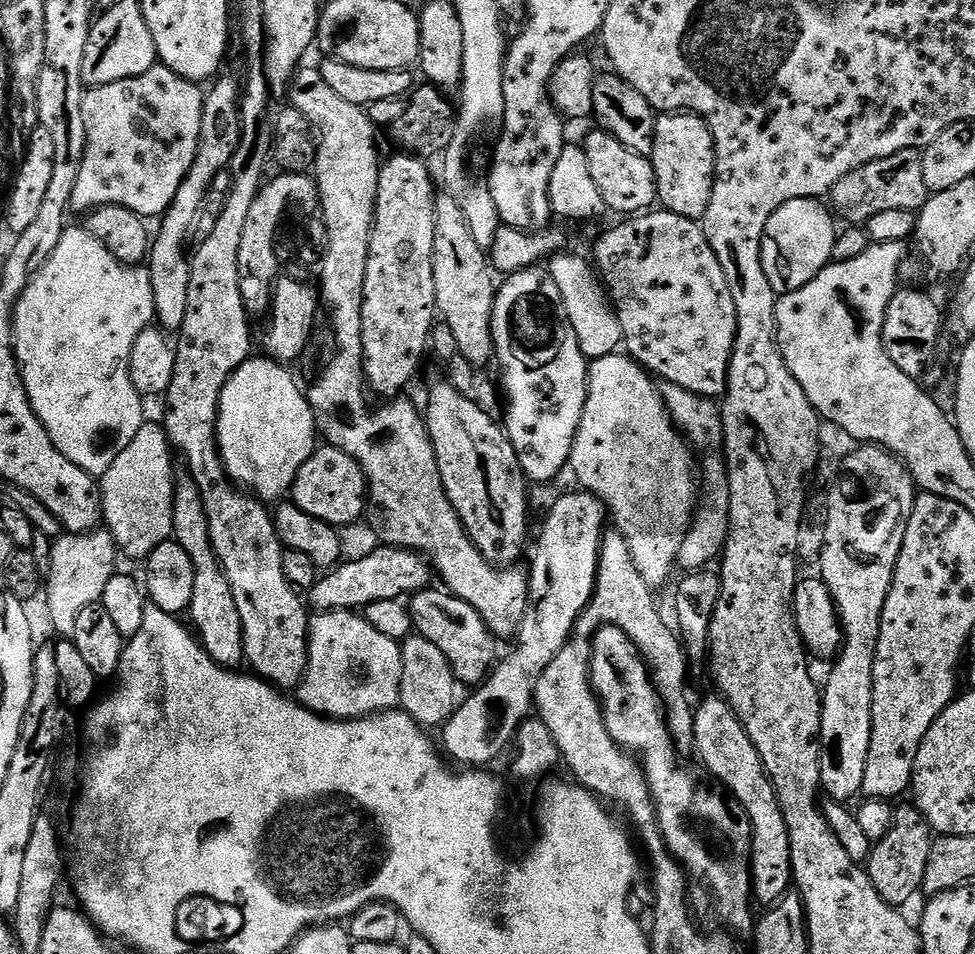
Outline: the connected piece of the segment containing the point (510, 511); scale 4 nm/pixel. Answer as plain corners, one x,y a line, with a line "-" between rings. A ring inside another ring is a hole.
436,384
428,392
424,423
434,446
442,486
465,532
489,562
512,566
528,544
529,485
501,421
474,401
472,396
458,394
452,384

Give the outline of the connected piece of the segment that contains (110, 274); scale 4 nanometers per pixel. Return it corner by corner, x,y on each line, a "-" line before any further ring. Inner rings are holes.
65,227
58,246
54,246
54,254
50,254
48,261
40,267
36,277
28,283
26,290
17,300
16,311
12,317
12,335
16,349
16,362
20,365
20,377
24,379
26,394
30,398
30,406
36,417
42,422
46,434
50,434
54,446
66,458
70,458
70,462
74,462
74,466
82,466
82,470
86,470
91,476
100,478
104,472
108,471
111,463
130,446
130,442
133,442
134,436
138,434
139,428
146,421
145,401
130,380
128,363
138,334
149,328
156,319
154,286
147,267
129,266
122,263
118,258
114,258
114,254
110,254
110,250
105,244
98,242
98,238
89,234
87,227
72,227

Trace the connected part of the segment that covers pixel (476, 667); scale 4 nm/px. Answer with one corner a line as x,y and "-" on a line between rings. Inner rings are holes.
429,586
412,593
407,605
415,635
434,642
434,646
446,654
446,662
450,662
452,673
461,685
479,686
488,679
497,659
497,641
470,602
462,602
462,598
453,596
447,590

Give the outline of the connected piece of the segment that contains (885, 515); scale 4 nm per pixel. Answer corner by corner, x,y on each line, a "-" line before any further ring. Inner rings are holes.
874,444
856,446
856,449
840,464
840,477
832,484
828,492
828,517
824,520
824,545
820,548
819,579
824,581
830,590
832,600
836,603
836,614
840,617
840,631
842,643
838,655
835,657
836,665
828,676
828,681
823,681
822,695
820,698
820,786
823,795
832,802
849,802
862,793
862,777
866,775
866,754
870,754
870,734
872,733
872,703
874,702
874,654
878,650
878,630
882,628
882,610
886,606
886,598
890,594
890,586
894,578
894,570
898,566
898,554
902,550
902,538
906,538
906,522
910,522
910,514
914,510
914,502
918,495
916,483
908,473
908,467
897,456
877,448

